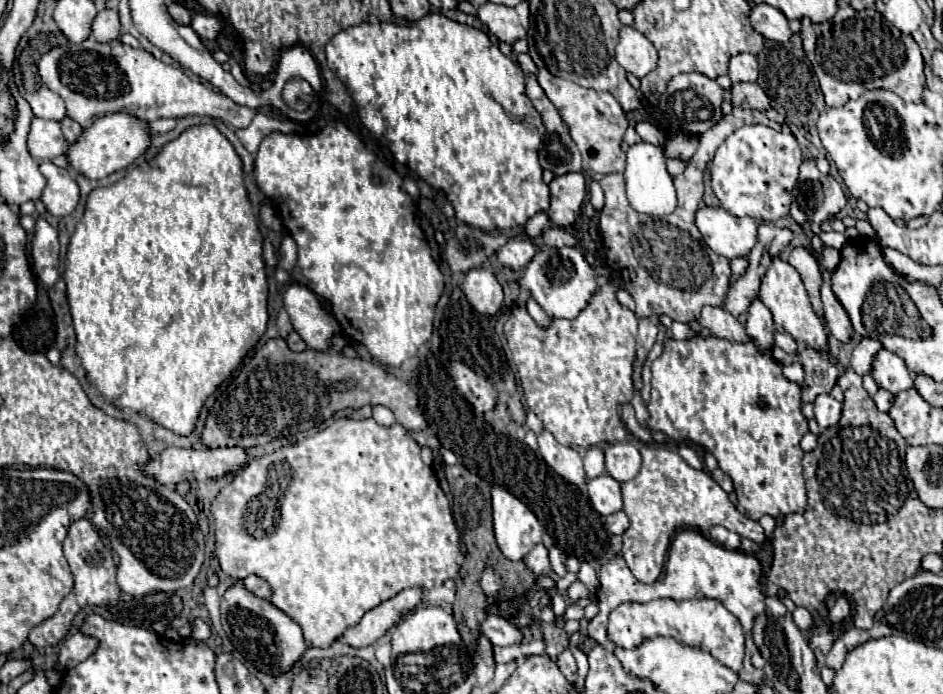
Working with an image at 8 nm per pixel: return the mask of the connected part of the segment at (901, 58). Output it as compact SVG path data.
M842 4L836 16L824 24L814 24L810 18L802 18L800 36L828 108L842 106L848 100L858 98L862 92L876 88L890 90L904 100L922 102L926 78L918 44L912 36L900 34L896 38L892 32L888 36L884 18L874 8L858 12L848 4Z

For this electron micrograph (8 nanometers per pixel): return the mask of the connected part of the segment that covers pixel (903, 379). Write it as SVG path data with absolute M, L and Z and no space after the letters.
M886 348L878 350L878 356L874 358L870 374L880 388L890 390L892 394L914 386L914 380L906 368L906 362L900 356L888 352Z

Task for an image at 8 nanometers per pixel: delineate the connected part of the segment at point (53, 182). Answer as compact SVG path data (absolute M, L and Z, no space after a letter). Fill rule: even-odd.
M40 162L40 172L46 176L48 184L42 194L42 202L46 204L48 212L52 216L68 216L78 204L80 192L74 176L64 170L54 166L52 162Z

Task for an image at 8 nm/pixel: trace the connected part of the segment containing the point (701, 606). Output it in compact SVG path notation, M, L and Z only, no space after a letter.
M652 600L648 604L626 602L610 612L608 638L616 646L630 650L654 636L674 638L686 646L694 646L698 650L714 654L716 660L720 660L724 666L732 668L734 672L742 670L742 660L744 660L742 626L738 624L738 618L730 614L716 600L686 600L680 604L676 600Z

